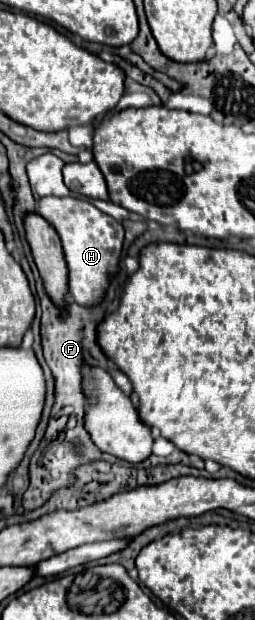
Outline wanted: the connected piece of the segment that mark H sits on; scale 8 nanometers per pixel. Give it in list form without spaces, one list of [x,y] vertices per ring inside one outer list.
[[[43,197],[37,213],[51,223],[63,243],[65,261],[69,267],[69,293],[77,305],[97,307],[103,303],[111,279],[119,273],[119,257],[123,249],[123,225],[101,213],[85,199],[77,197]]]

